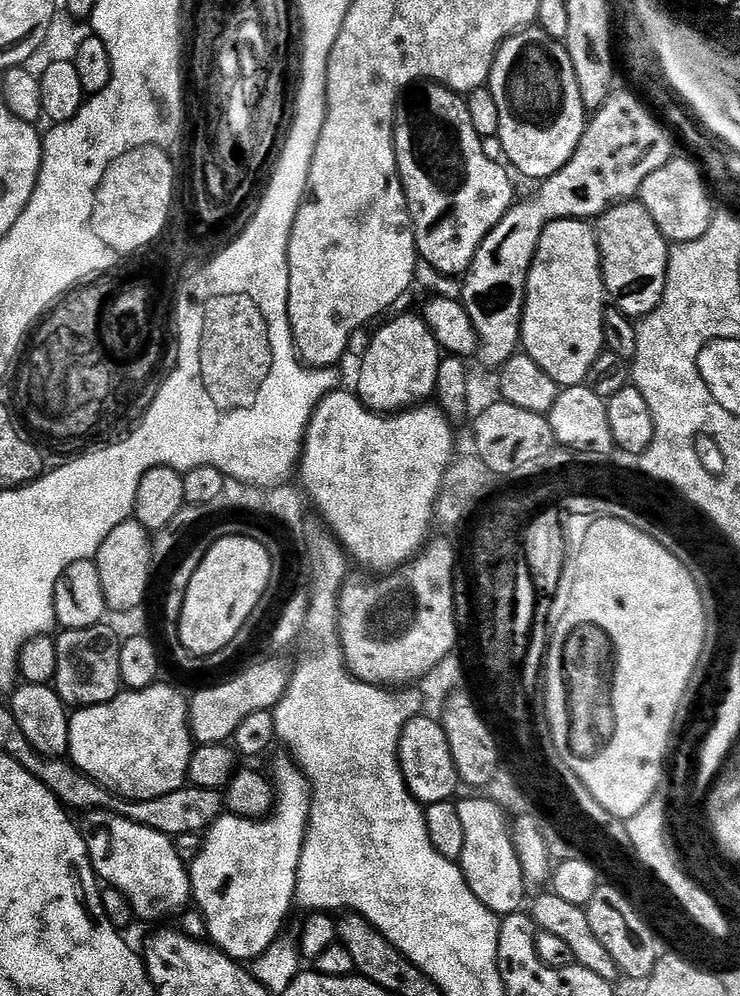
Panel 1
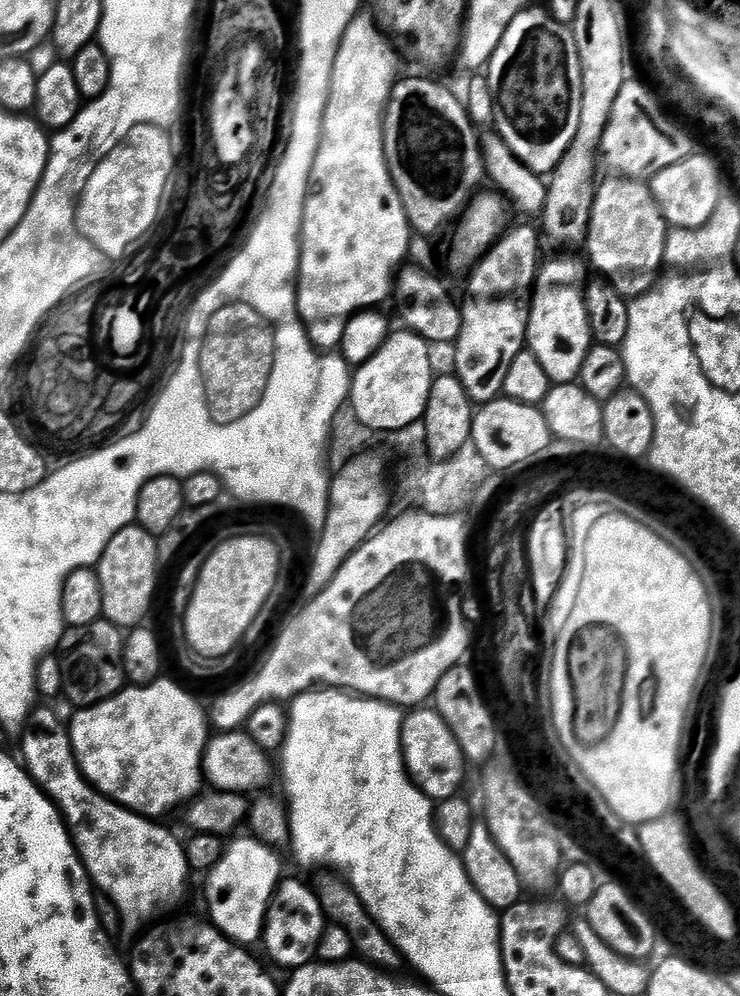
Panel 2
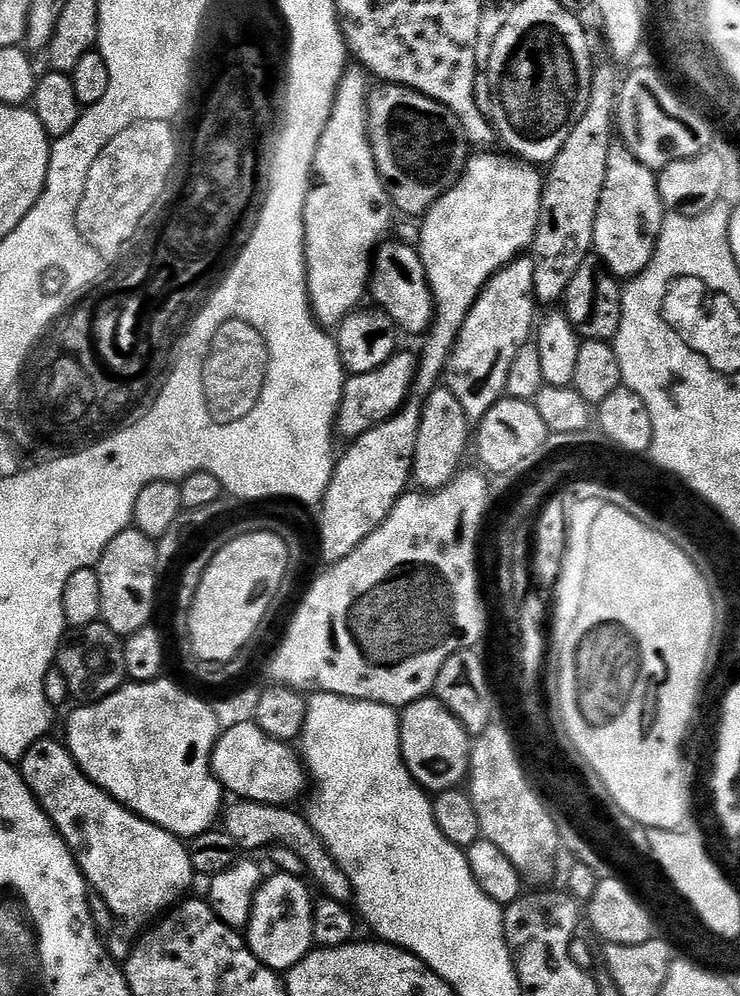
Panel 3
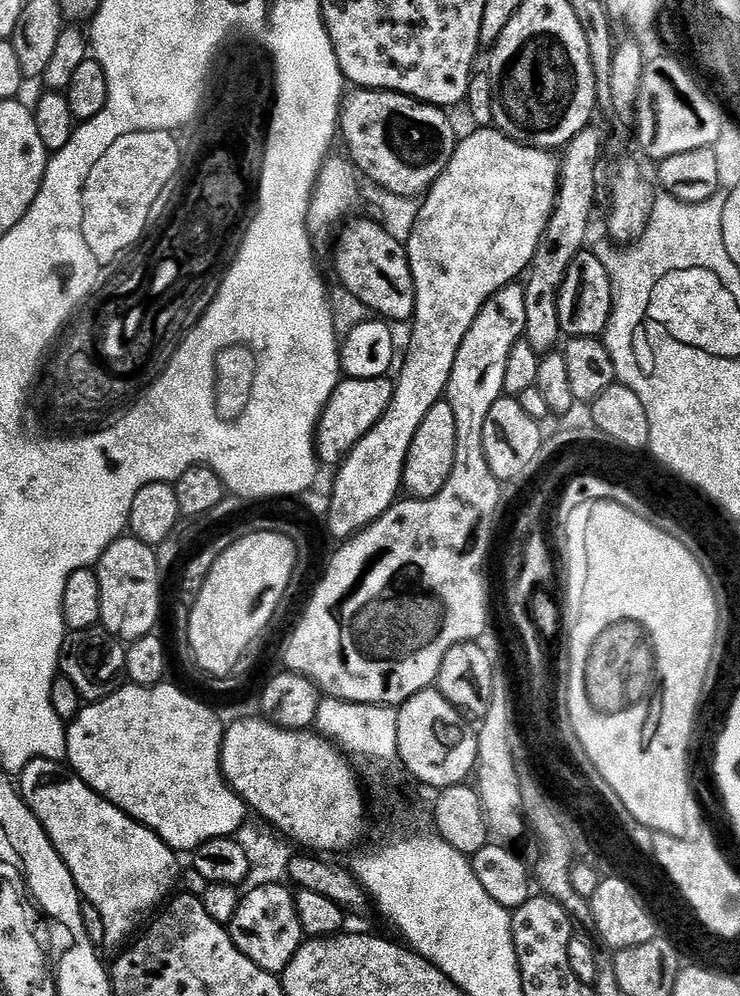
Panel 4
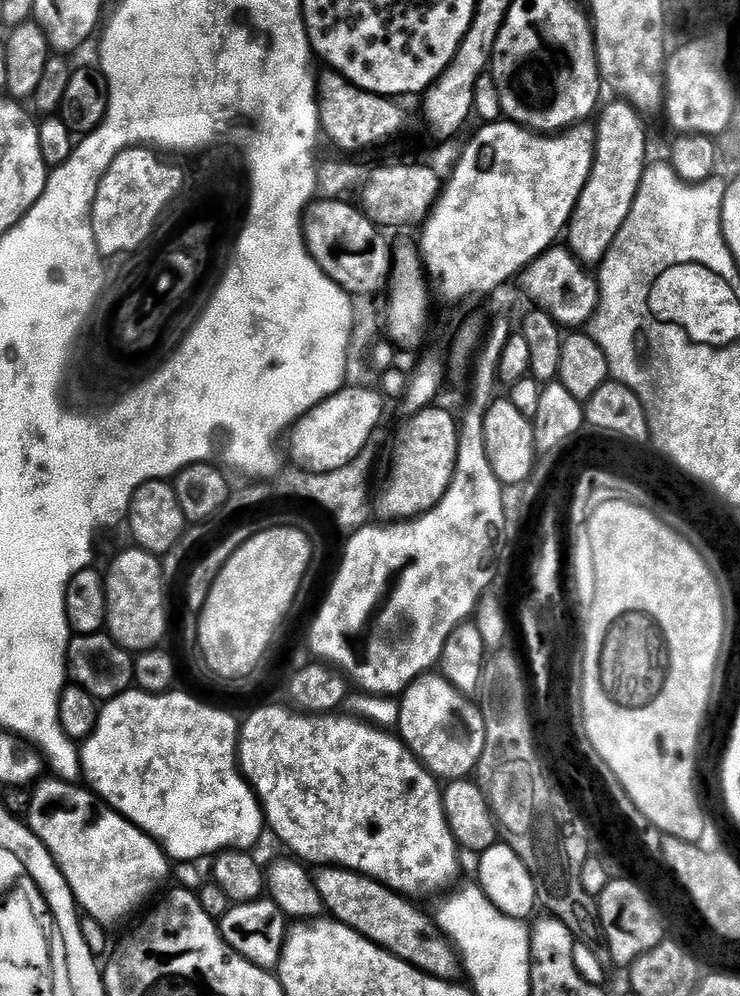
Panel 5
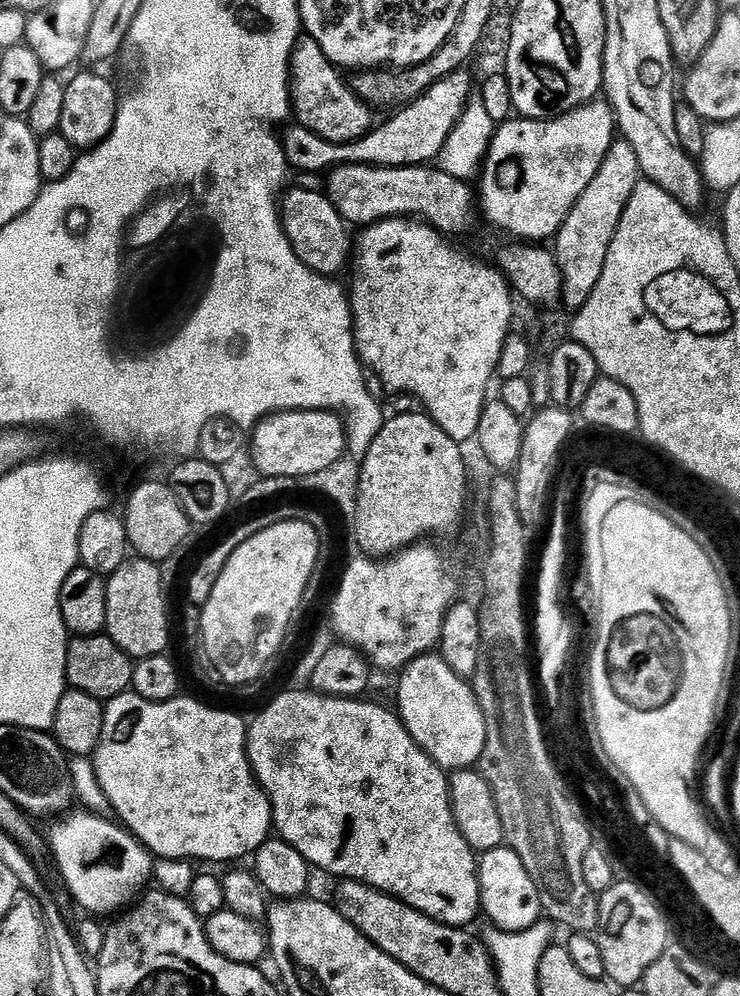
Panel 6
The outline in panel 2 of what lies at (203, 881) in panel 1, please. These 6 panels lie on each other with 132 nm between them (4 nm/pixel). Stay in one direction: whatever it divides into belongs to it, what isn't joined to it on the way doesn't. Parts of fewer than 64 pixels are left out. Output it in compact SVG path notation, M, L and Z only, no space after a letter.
M255 838L236 840L223 849L221 858L207 873L208 897L211 923L221 934L241 946L252 946L264 935L268 907L272 896L282 881L280 874L281 853Z

